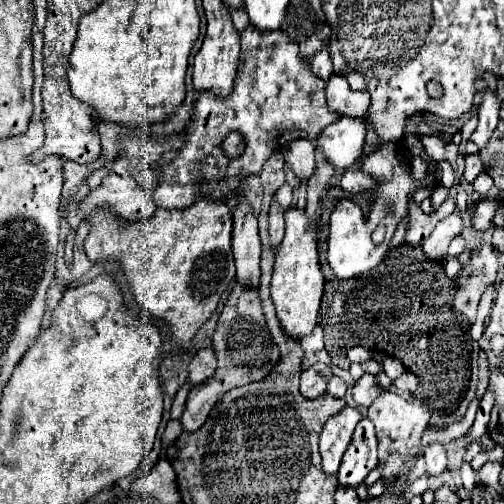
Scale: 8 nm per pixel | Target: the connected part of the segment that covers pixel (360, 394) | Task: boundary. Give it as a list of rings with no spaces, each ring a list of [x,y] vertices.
[[[363,374],[355,386],[353,386],[353,400],[359,404],[359,406],[365,406],[369,408],[371,402],[383,392],[383,388],[377,384],[375,376],[373,374]]]

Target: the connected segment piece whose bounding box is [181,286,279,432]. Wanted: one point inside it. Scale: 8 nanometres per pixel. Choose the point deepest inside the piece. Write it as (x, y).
(245, 351)

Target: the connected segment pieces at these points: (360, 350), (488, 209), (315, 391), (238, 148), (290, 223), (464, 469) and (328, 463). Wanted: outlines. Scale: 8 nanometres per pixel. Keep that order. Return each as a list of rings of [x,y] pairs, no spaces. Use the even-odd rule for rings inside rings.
[[[353,346],[347,350],[347,356],[351,362],[363,362],[367,358],[371,358],[371,350],[369,348],[363,348],[363,346]]]
[[[485,198],[485,200],[477,202],[477,204],[475,204],[475,214],[473,214],[473,218],[471,218],[471,228],[473,228],[475,232],[487,230],[487,228],[491,226],[495,208],[497,208],[497,200]]]
[[[317,362],[311,368],[301,372],[301,394],[305,398],[317,398],[327,392],[327,382],[333,378],[333,372],[327,364]]]
[[[229,132],[229,134],[227,134],[227,138],[223,140],[221,148],[223,148],[223,152],[225,152],[225,156],[227,156],[227,158],[237,158],[237,156],[239,156],[239,154],[243,154],[243,150],[245,150],[243,136],[241,136],[239,132]]]
[[[289,208],[285,212],[285,222],[287,222],[285,238],[275,254],[271,298],[273,298],[283,332],[291,336],[293,340],[301,340],[309,336],[317,324],[325,278],[319,266],[319,256],[317,256],[317,232],[313,230],[313,224],[305,216],[305,212],[297,208]]]
[[[464,462],[460,469],[461,483],[464,488],[468,491],[472,490],[474,487],[474,477],[475,471],[470,466],[470,464]]]
[[[345,406],[339,414],[335,414],[331,420],[327,420],[323,432],[321,432],[321,466],[325,474],[337,474],[337,468],[341,464],[343,452],[349,446],[351,434],[357,426],[357,422],[361,420],[361,414],[357,408]]]

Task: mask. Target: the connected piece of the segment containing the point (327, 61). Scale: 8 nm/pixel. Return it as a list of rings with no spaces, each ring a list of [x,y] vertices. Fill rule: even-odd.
[[[323,48],[321,52],[317,52],[313,58],[311,58],[311,70],[317,78],[321,80],[329,80],[329,76],[333,74],[333,66],[331,66],[331,56],[329,56],[329,50]]]

